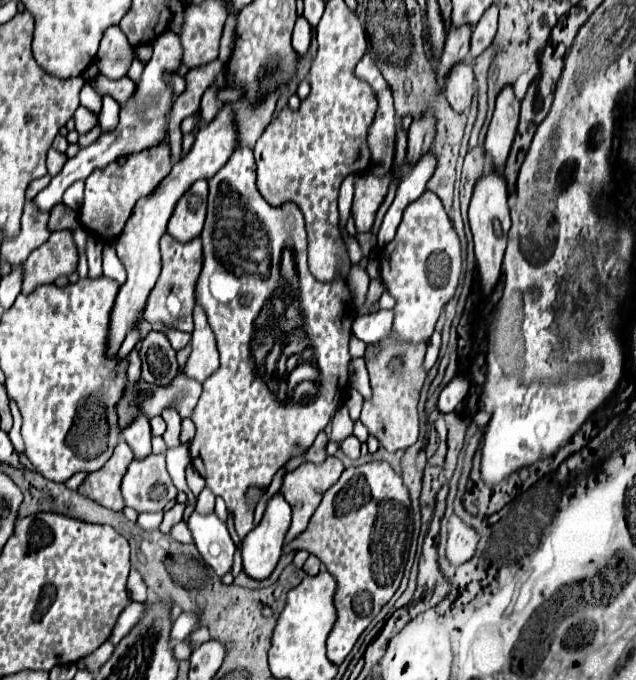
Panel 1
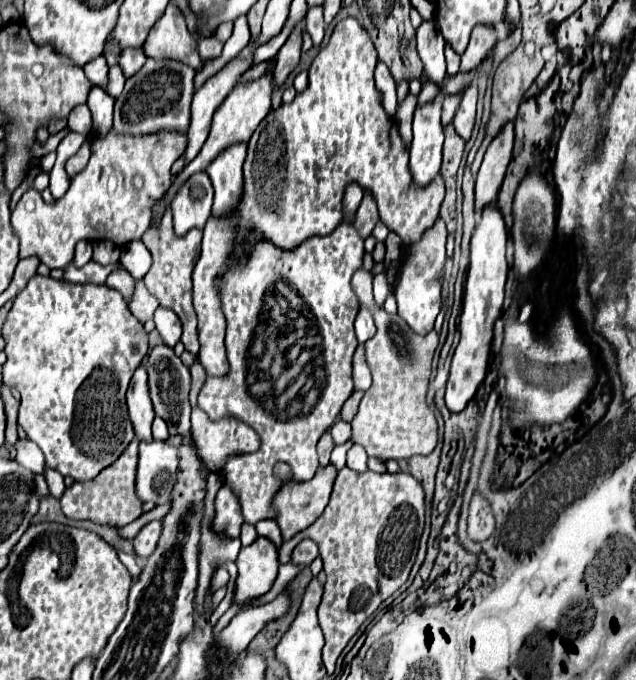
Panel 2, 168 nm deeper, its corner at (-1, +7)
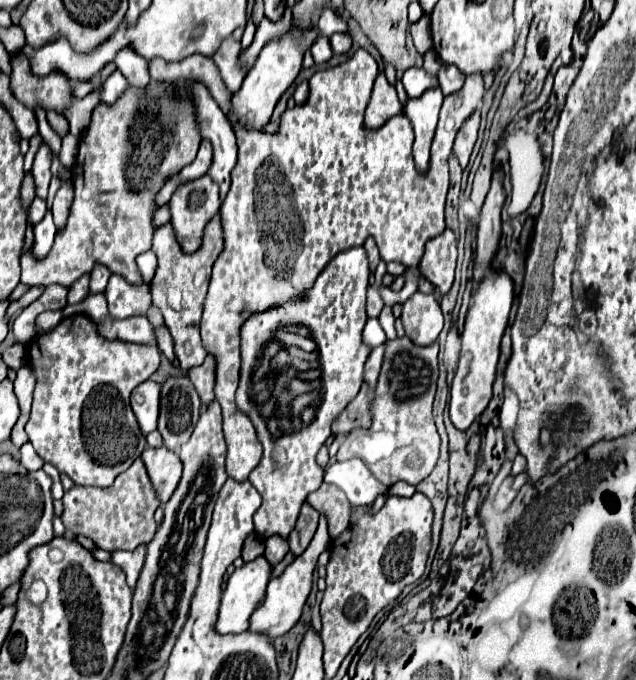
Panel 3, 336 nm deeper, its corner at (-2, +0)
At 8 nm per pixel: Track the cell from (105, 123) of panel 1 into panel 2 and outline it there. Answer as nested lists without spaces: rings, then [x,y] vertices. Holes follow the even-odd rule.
[[[96,57],[96,59],[88,61],[88,63],[84,65],[83,70],[86,77],[92,81],[92,85],[106,87],[106,79],[108,79],[108,65],[106,65],[104,57]]]

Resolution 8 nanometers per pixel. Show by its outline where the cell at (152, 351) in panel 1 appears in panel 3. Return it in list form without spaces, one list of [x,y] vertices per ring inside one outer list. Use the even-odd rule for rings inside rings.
[[[187,376],[169,378],[161,386],[161,414],[157,430],[169,450],[177,452],[191,436],[201,410],[199,394]]]

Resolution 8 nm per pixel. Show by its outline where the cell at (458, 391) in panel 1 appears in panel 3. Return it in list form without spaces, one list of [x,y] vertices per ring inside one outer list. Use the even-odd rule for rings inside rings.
[[[495,272],[495,280],[485,278],[481,284],[477,284],[471,296],[471,306],[461,334],[463,348],[461,348],[459,368],[451,384],[451,400],[449,400],[451,422],[459,430],[469,428],[481,416],[481,412],[487,408],[491,400],[491,388],[495,382],[495,370],[499,360],[499,344],[507,328],[511,304],[513,304],[513,284],[509,276],[503,272]]]

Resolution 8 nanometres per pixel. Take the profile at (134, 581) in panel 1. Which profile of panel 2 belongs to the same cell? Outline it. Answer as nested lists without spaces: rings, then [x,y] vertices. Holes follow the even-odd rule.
[[[118,551],[118,553],[120,553],[120,561],[126,565],[126,569],[130,571],[130,575],[134,579],[138,579],[138,571],[142,571],[142,567],[136,563],[136,559],[132,555],[128,555],[128,553],[122,553],[122,551]]]

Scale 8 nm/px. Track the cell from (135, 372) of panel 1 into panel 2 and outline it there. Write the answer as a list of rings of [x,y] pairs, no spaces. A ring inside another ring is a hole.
[[[142,365],[134,371],[134,377],[126,393],[126,401],[128,401],[128,413],[130,413],[130,421],[132,421],[136,437],[140,441],[152,441],[150,425],[154,419],[154,409],[152,409],[152,401],[148,395],[146,369]]]

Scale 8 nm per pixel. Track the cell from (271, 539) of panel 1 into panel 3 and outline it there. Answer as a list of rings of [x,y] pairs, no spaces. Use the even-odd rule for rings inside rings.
[[[259,556],[253,562],[247,562],[243,568],[237,568],[229,576],[227,586],[221,592],[219,614],[217,614],[217,622],[213,626],[217,634],[241,634],[249,628],[249,618],[251,618],[255,606],[265,598],[265,588],[269,582],[269,570],[271,570],[271,564],[267,562],[267,558]]]

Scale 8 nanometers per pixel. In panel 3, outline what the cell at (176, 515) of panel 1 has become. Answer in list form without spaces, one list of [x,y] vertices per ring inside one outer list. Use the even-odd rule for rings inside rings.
[[[147,546],[135,548],[133,552],[125,552],[125,550],[111,552],[111,562],[125,572],[127,584],[129,584],[131,590],[135,590],[137,578],[141,574],[141,568],[143,568],[143,562],[145,562],[145,550],[147,550]]]

